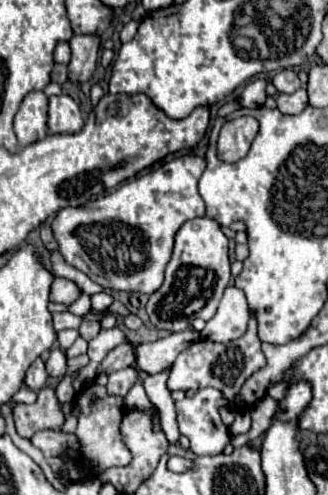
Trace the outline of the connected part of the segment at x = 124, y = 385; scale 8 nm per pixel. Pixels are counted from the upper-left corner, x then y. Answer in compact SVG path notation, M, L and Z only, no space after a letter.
M124 368L124 370L118 370L118 372L112 372L108 376L108 394L110 396L126 396L128 390L132 388L132 384L140 380L138 372L134 372L134 368Z

